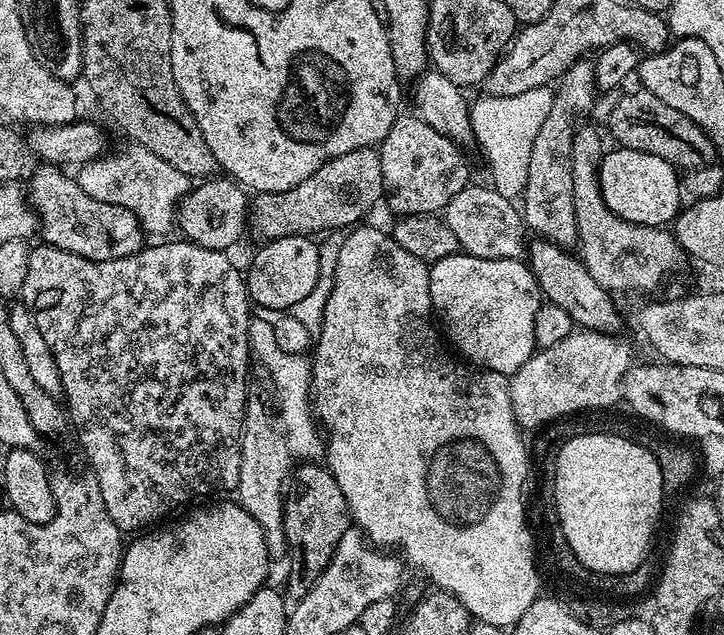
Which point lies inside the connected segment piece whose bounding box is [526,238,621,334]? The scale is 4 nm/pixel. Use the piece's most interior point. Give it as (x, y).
(563, 279)

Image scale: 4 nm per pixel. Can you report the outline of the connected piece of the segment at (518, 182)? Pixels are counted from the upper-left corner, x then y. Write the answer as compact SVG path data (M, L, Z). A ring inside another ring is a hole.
M535 88L526 90L526 94L514 94L513 96L481 95L481 100L473 99L470 104L472 113L472 135L475 143L480 143L484 156L488 159L488 172L492 175L491 183L502 197L515 201L522 192L522 154L527 154L543 120L548 113L550 92L548 88Z

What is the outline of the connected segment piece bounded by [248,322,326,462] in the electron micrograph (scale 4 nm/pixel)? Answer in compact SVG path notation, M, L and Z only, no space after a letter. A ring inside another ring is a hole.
M249 323L248 342L250 352L264 363L266 371L272 375L271 387L274 389L275 399L278 401L278 416L282 421L282 427L288 437L288 449L292 451L293 457L299 458L304 462L316 462L325 455L326 440L318 427L318 421L314 415L312 401L312 365L307 355L286 354L274 342L274 330L272 324ZM276 387L276 392L275 388ZM280 399L280 404L279 400Z

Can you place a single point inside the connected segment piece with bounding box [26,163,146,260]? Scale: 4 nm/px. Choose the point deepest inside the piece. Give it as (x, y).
(69, 219)

